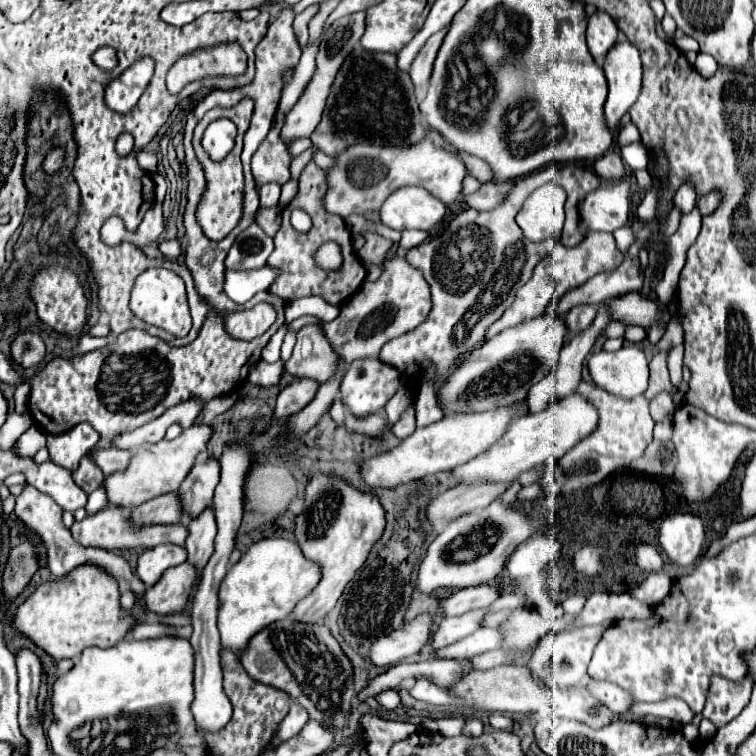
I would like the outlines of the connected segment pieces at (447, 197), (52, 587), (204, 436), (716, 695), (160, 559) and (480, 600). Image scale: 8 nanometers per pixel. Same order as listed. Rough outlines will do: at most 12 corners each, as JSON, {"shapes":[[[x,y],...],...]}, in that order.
{"shapes":[[[429,138],[335,156],[323,208],[377,212],[401,186],[461,200],[465,164]],[[101,566],[43,582],[11,628],[53,660],[115,646],[117,580]],[[211,428],[133,450],[103,478],[109,504],[131,510],[177,492]],[[713,678],[703,716],[717,728],[747,706],[751,678]],[[161,544],[139,556],[137,576],[153,586],[183,564],[183,546]],[[489,584],[439,600],[445,616],[487,608],[501,592]]]}

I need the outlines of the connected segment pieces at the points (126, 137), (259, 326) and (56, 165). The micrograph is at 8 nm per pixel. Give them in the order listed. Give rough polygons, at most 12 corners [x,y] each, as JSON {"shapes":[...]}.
{"shapes":[[[130,134],[117,138],[117,154],[133,152],[134,139]],[[257,304],[225,318],[241,340],[261,336],[275,322],[271,304]],[[53,150],[47,154],[43,168],[49,174],[57,172],[63,162],[63,152]]]}

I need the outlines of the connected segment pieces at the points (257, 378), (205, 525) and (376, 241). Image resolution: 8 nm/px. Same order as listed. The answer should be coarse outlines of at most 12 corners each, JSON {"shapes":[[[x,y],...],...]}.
{"shapes":[[[281,360],[249,370],[247,382],[275,386],[283,372]],[[211,508],[189,522],[187,562],[197,568],[193,602],[203,568],[213,556],[217,524]],[[365,232],[359,258],[365,266],[379,264],[391,240]]]}

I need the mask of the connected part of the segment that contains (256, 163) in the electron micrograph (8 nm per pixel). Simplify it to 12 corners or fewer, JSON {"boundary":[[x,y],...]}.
{"boundary":[[277,112],[265,142],[253,154],[257,184],[285,184],[279,136],[285,114]]}

